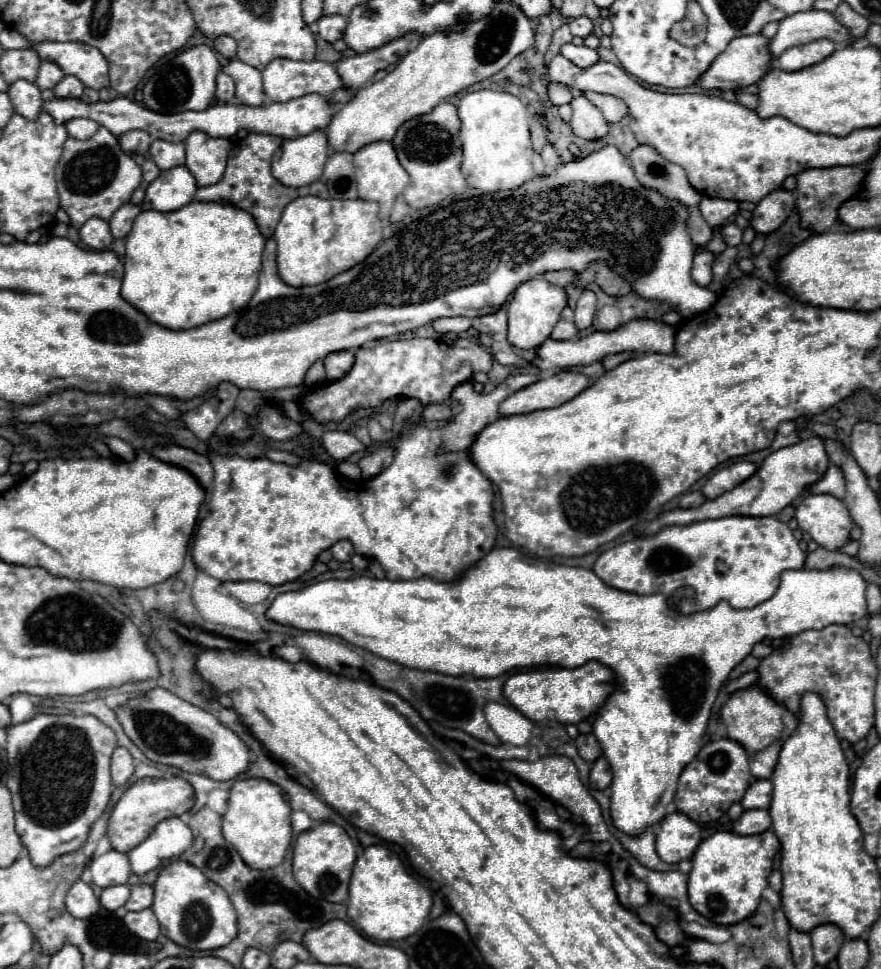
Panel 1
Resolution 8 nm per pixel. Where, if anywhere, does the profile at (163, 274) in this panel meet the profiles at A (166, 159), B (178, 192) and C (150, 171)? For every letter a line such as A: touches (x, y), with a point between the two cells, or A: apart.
A: apart
B: touches (170, 210)
C: apart

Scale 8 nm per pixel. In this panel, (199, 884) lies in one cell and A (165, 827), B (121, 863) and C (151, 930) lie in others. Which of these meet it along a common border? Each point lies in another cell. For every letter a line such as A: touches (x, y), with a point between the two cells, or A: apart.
A: touches (167, 863)
B: apart
C: touches (157, 920)

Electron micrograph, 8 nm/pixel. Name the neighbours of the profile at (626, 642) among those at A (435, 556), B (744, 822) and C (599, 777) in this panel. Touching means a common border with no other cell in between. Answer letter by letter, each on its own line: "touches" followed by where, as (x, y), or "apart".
A: touches (437, 579)
B: apart
C: touches (610, 769)

